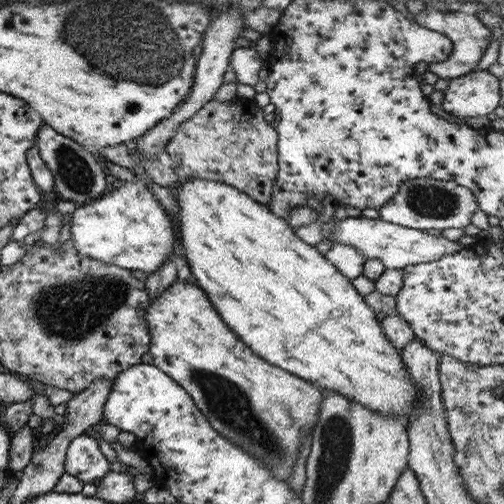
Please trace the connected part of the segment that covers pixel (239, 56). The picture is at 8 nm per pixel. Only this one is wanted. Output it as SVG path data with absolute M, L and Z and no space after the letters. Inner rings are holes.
M254 46L235 47L229 56L229 64L235 73L235 79L252 87L259 79L259 69L267 65L261 60Z

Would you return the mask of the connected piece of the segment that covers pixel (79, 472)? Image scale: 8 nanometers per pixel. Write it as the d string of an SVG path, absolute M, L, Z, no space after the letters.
M81 434L67 445L64 458L64 472L82 483L100 479L109 471L108 461L99 451L97 441L87 434Z

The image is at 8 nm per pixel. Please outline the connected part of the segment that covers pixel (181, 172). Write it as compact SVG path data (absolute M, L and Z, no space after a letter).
M242 95L231 101L206 102L189 120L181 122L165 145L164 150L171 159L170 167L182 180L217 180L247 194L259 204L267 204L271 200L271 185L277 175L277 134L274 125L267 123L263 116L263 110Z

